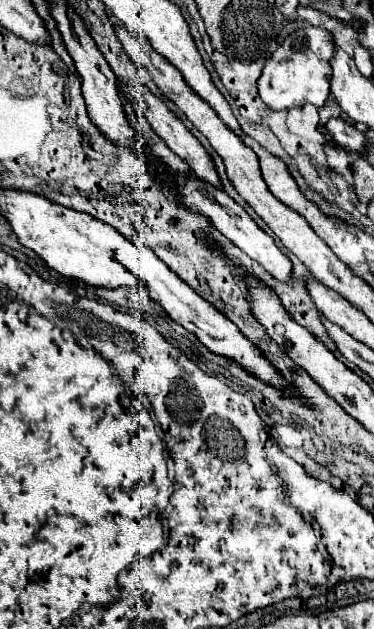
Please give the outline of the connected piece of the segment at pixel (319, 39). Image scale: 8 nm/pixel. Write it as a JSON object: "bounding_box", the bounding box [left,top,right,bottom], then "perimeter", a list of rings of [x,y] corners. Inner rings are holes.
{"bounding_box":[258,28,334,110],"perimeter":[[[300,28],[296,32],[292,32],[284,42],[282,48],[278,48],[264,64],[262,76],[258,78],[258,96],[262,98],[262,102],[272,108],[272,110],[290,110],[302,104],[314,104],[316,108],[322,108],[326,104],[326,98],[330,94],[330,58],[334,54],[334,42],[330,38],[330,34],[324,28]]]}

